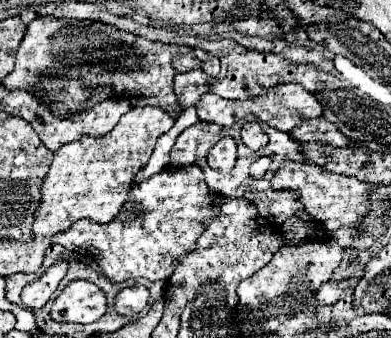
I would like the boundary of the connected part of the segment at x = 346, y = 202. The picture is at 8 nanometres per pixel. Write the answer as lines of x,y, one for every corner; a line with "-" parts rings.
284,162
282,170
272,176
274,190
294,190
300,194
300,202
304,204
306,212
316,212
316,220
324,224
328,230
336,230
342,224
362,222
366,210
370,210
368,190
372,188
366,182
358,182
356,178
332,174
322,170
314,164
298,164
298,162

